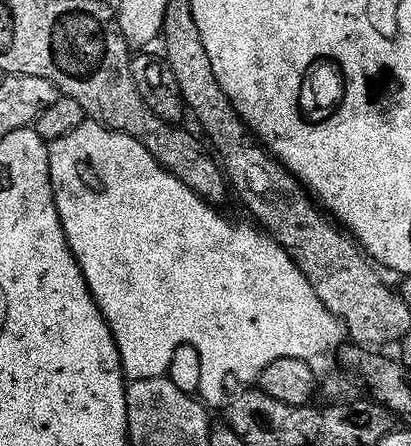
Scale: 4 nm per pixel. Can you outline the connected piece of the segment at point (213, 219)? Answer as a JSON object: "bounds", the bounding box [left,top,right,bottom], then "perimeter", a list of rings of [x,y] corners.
{"bounds":[49,123,345,407],"perimeter":[[[94,123],[83,124],[71,134],[65,135],[64,138],[57,139],[50,142],[49,145],[51,151],[51,182],[55,188],[55,202],[57,203],[57,209],[61,215],[61,223],[65,227],[65,235],[67,236],[67,242],[69,247],[73,251],[73,255],[77,259],[77,263],[81,267],[81,271],[85,275],[87,280],[87,286],[91,288],[91,294],[93,299],[97,303],[97,307],[103,313],[103,318],[109,323],[111,328],[111,334],[115,336],[115,342],[119,348],[119,354],[121,355],[121,361],[123,363],[123,375],[127,378],[128,382],[132,381],[144,381],[145,379],[157,379],[158,377],[167,376],[169,367],[173,363],[173,355],[177,355],[177,351],[182,345],[191,345],[201,355],[201,387],[199,393],[202,400],[206,402],[208,406],[214,407],[214,405],[222,406],[224,402],[228,400],[227,397],[227,380],[240,381],[243,387],[250,386],[252,383],[258,382],[259,376],[265,371],[265,367],[269,367],[269,363],[277,363],[277,359],[301,359],[302,361],[314,362],[315,357],[323,357],[326,353],[331,353],[335,348],[338,350],[345,341],[345,330],[343,324],[337,318],[334,317],[321,303],[321,299],[317,299],[317,295],[313,291],[313,287],[305,279],[305,275],[295,266],[295,260],[287,254],[284,249],[271,237],[264,235],[254,224],[248,223],[248,225],[234,225],[227,217],[222,217],[220,210],[216,206],[211,205],[208,201],[203,201],[198,195],[193,192],[189,187],[185,187],[185,183],[181,183],[171,173],[166,173],[158,163],[153,159],[153,155],[149,155],[149,151],[145,151],[145,147],[141,147],[141,143],[137,143],[137,139],[133,139],[129,135],[124,133],[115,133],[112,129],[106,129],[104,125],[96,125]]]}

